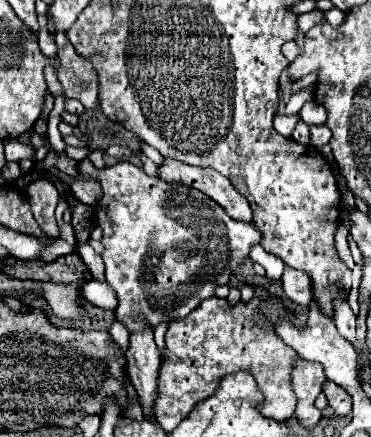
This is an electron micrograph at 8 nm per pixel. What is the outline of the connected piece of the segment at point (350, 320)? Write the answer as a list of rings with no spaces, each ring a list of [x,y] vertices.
[[[339,288],[337,292],[339,300],[335,300],[335,316],[333,316],[333,322],[339,330],[339,334],[343,338],[347,338],[349,342],[355,340],[355,314],[347,302],[347,296],[349,292],[343,292],[343,288]]]

